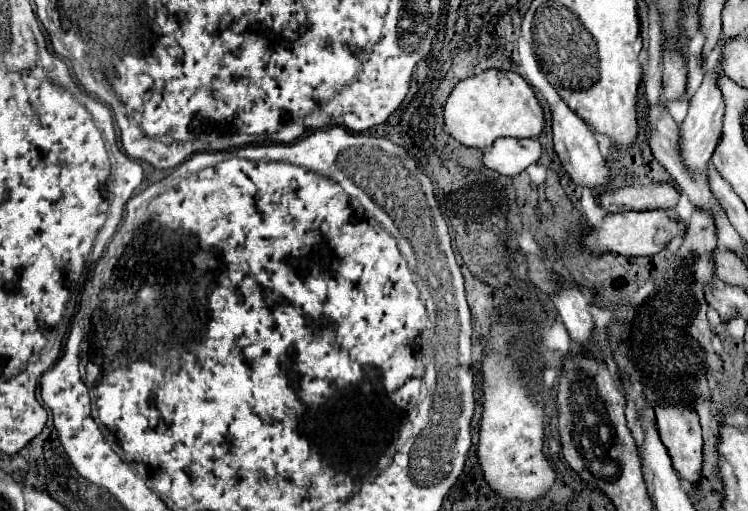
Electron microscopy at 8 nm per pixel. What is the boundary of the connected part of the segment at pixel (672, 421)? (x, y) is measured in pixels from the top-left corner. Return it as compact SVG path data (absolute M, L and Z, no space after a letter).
M663 404L657 406L657 426L659 426L659 436L673 460L675 472L687 480L689 484L697 484L701 478L701 466L703 466L703 456L701 456L701 426L699 426L699 416L693 412L693 408L687 408L685 404Z

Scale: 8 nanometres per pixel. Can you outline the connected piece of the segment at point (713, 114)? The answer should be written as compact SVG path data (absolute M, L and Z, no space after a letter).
M721 58L717 60L715 68L707 70L701 86L697 88L695 96L691 98L691 106L687 112L685 122L681 124L681 156L691 168L691 172L703 172L707 168L707 162L713 156L713 150L721 138L721 126L723 126L723 112L725 112L725 100L717 86L717 78L721 76Z

